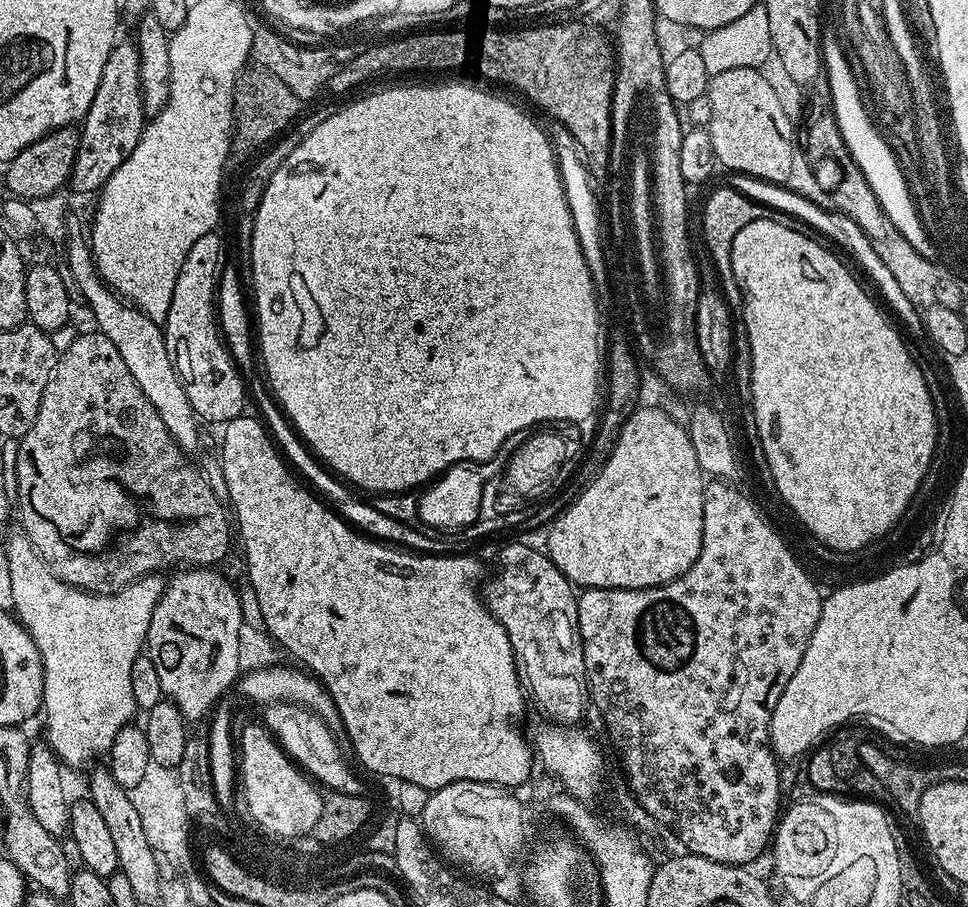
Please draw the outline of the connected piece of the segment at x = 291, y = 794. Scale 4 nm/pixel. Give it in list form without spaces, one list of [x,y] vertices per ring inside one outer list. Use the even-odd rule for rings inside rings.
[[[263,723],[248,724],[238,732],[238,776],[244,780],[244,800],[248,803],[248,812],[261,824],[265,833],[276,838],[293,838],[309,835],[318,822],[318,814],[322,814],[324,796],[321,789],[283,751],[279,742]]]

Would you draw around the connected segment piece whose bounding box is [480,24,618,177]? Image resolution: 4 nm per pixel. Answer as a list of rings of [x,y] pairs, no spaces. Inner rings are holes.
[[[548,24],[545,28],[520,28],[517,32],[488,32],[480,40],[480,72],[496,84],[517,88],[532,104],[537,104],[576,141],[584,167],[593,177],[608,176],[612,140],[612,94],[618,61],[613,45],[601,29],[580,24]]]

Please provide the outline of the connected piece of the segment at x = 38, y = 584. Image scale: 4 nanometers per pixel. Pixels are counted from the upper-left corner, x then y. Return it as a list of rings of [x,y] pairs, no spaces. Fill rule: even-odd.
[[[15,530],[9,534],[8,538],[3,541],[6,552],[6,559],[9,563],[11,577],[11,593],[13,594],[13,606],[11,611],[17,620],[23,624],[34,638],[34,642],[38,646],[38,654],[42,658],[42,666],[44,667],[44,702],[42,705],[42,716],[45,716],[44,724],[48,727],[48,736],[46,743],[55,752],[57,759],[61,765],[69,768],[80,768],[83,764],[91,765],[95,756],[103,757],[107,753],[109,746],[114,742],[114,738],[118,738],[118,730],[122,730],[127,724],[133,721],[137,715],[138,709],[134,702],[134,693],[130,687],[130,669],[134,666],[134,658],[138,658],[145,651],[146,641],[148,639],[148,631],[150,630],[150,614],[154,614],[154,606],[158,606],[158,602],[164,593],[165,577],[160,574],[149,574],[138,580],[126,585],[119,592],[110,592],[101,594],[98,592],[85,592],[83,588],[75,588],[66,582],[62,582],[57,578],[48,564],[36,552],[36,547],[30,542],[30,538],[23,530]]]

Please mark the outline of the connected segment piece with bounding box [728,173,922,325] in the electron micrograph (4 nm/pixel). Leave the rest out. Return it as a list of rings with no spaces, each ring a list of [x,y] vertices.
[[[731,173],[728,178],[728,184],[748,198],[751,198],[751,200],[756,200],[767,205],[767,207],[774,212],[796,212],[796,214],[804,216],[806,220],[810,220],[812,224],[816,224],[818,228],[822,228],[822,230],[824,230],[824,238],[827,241],[830,241],[833,245],[838,244],[840,247],[850,252],[851,256],[868,272],[869,278],[876,284],[879,292],[888,302],[889,306],[896,312],[902,323],[916,325],[921,323],[921,313],[912,303],[911,297],[904,294],[897,279],[892,275],[890,269],[887,268],[885,262],[876,254],[870,240],[868,240],[868,236],[862,231],[860,226],[846,214],[826,210],[812,203],[812,201],[808,201],[808,199],[802,197],[802,195],[789,190],[786,186],[771,184],[768,181],[759,180],[756,177],[742,175],[740,173]]]

